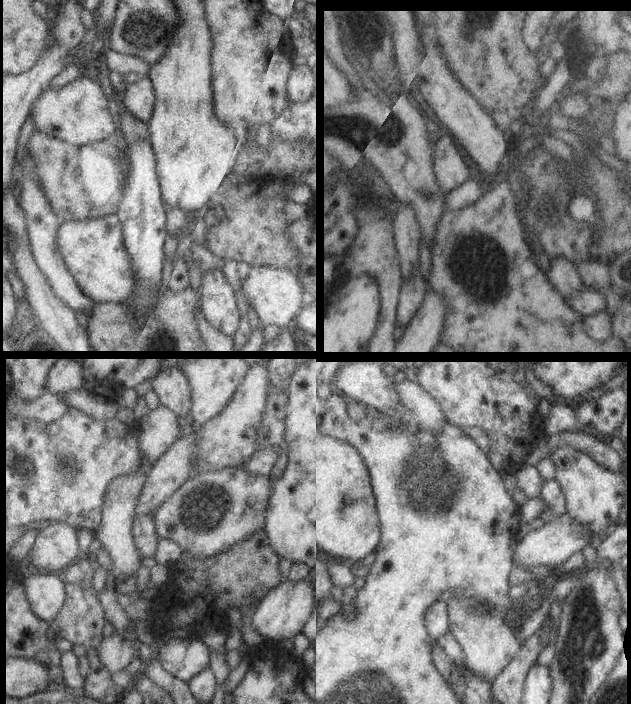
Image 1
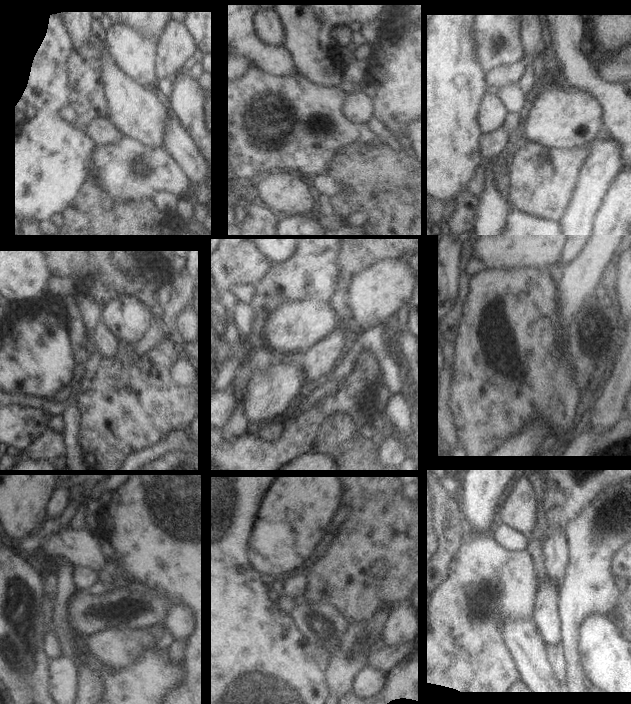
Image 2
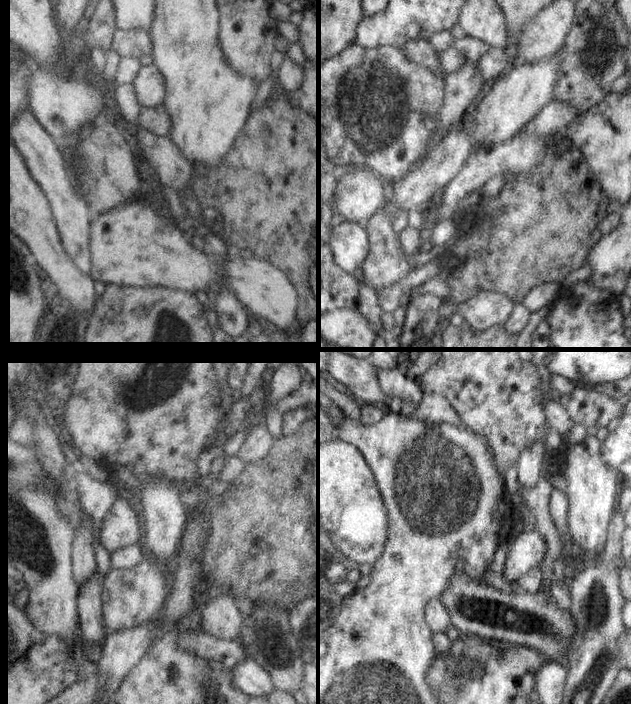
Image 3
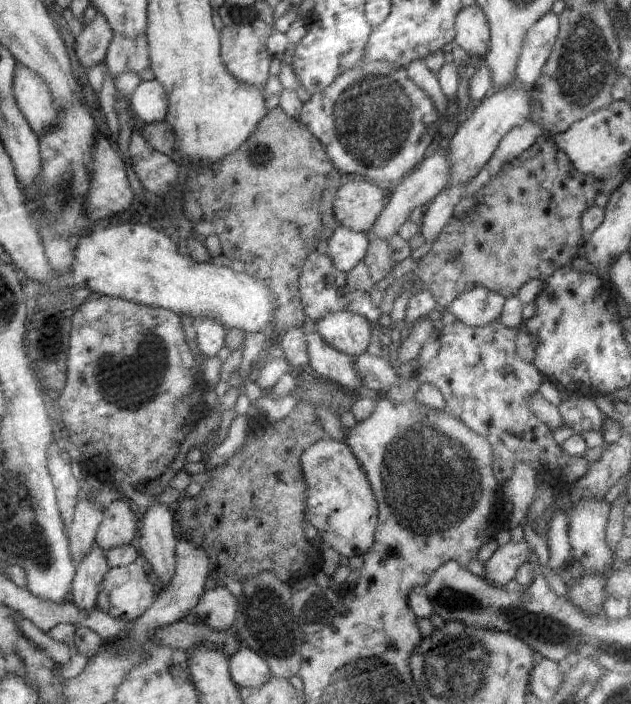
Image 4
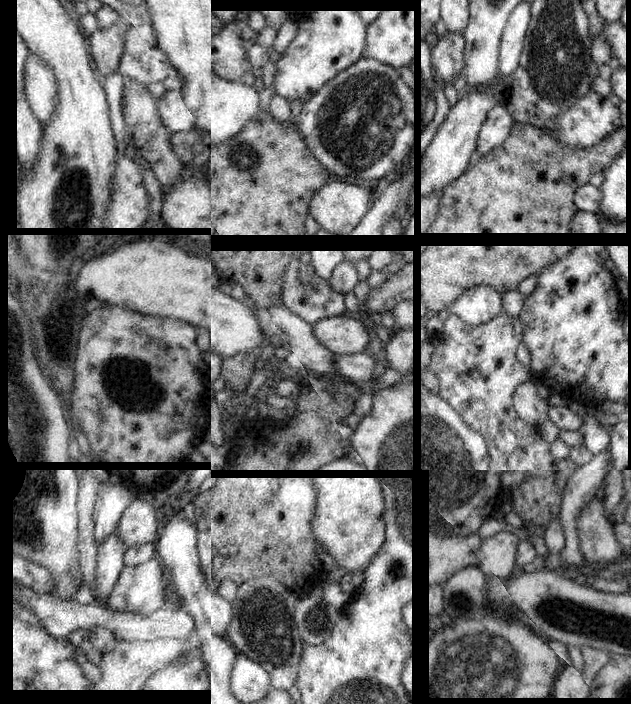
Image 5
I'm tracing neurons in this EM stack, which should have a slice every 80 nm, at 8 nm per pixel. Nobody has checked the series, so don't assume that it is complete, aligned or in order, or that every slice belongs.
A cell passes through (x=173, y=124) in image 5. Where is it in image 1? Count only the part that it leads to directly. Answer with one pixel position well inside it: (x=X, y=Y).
(x=141, y=98)

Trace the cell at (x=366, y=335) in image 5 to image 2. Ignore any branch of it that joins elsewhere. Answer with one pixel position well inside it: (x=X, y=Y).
(x=295, y=326)

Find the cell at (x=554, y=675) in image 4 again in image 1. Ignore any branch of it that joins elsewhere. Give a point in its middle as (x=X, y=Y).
(x=537, y=688)

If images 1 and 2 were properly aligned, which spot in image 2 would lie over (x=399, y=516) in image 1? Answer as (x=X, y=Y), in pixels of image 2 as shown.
(x=228, y=537)

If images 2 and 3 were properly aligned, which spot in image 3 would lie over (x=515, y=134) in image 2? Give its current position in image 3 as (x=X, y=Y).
(x=124, y=111)

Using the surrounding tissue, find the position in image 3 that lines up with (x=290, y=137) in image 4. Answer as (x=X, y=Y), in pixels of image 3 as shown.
(x=292, y=115)

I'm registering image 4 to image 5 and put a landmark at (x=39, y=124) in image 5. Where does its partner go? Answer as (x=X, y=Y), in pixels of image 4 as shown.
(x=26, y=125)

